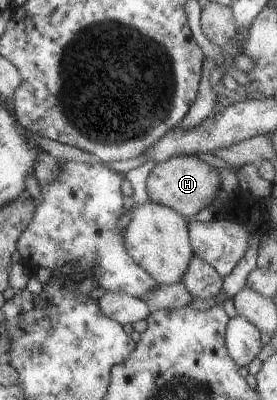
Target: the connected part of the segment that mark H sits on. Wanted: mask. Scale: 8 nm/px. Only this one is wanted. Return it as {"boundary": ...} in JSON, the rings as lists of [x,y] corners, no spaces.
{"boundary":[[[194,155],[174,156],[166,161],[153,165],[146,178],[145,188],[150,201],[168,206],[185,218],[192,218],[200,209],[212,203],[216,192],[222,188],[222,183],[220,182],[220,176],[218,176],[218,169],[214,168],[213,165],[207,164]]]}

